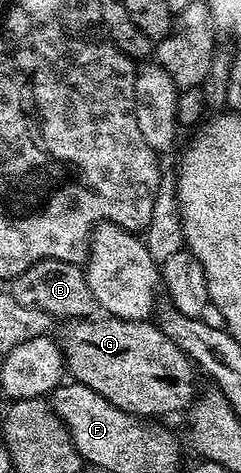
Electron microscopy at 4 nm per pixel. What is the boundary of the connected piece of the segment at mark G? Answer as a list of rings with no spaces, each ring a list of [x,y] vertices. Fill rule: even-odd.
[[[92,317],[68,322],[64,327],[67,328],[63,331],[61,346],[66,374],[74,382],[93,389],[93,393],[101,393],[101,397],[105,397],[105,401],[109,401],[117,409],[140,417],[163,417],[159,415],[186,412],[195,402],[195,364],[189,356],[181,353],[181,349],[177,349],[177,345],[173,345],[173,341],[169,341],[169,337],[165,337],[165,333],[161,333],[154,322],[133,323],[128,319]]]

